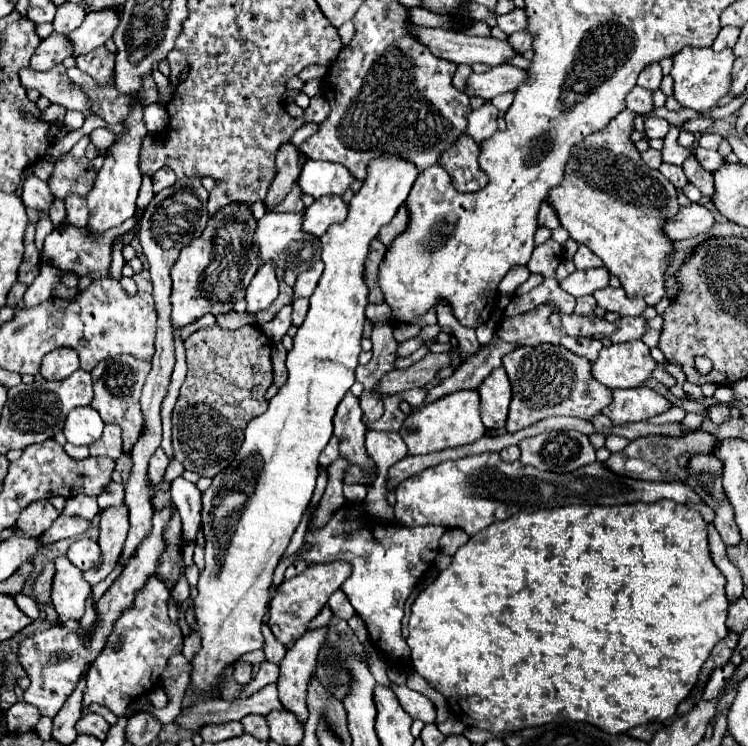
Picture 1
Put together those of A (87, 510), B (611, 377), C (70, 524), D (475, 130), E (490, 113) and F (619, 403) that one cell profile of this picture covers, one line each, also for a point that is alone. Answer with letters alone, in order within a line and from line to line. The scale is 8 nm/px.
A
B
C
D E
F

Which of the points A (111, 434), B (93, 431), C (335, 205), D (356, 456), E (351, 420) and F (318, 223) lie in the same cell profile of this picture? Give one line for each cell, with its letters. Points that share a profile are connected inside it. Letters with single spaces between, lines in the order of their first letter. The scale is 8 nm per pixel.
A
B
C F
D E

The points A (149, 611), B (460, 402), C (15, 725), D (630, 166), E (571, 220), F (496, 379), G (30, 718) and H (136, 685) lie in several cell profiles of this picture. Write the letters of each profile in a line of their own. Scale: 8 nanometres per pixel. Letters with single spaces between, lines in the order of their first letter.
A H
B
C G
D E
F

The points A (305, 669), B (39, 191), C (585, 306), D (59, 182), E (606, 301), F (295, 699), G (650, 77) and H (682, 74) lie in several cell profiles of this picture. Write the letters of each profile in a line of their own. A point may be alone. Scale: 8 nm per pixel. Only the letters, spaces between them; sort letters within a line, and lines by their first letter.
A F
B
C
D
E
G
H

